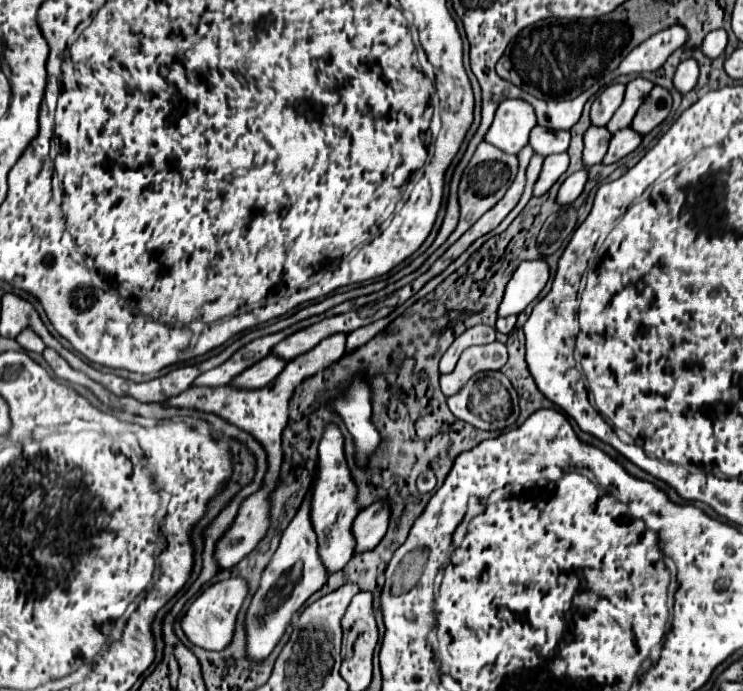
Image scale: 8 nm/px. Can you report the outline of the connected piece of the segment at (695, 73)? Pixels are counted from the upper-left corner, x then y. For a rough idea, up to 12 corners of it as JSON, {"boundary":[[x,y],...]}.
{"boundary":[[695,58],[679,64],[673,82],[681,94],[695,88],[699,64]]}

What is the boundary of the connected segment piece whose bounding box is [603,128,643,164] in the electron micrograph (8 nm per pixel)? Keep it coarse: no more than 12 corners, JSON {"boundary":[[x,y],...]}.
{"boundary":[[633,128],[615,132],[603,164],[625,158],[641,144]]}

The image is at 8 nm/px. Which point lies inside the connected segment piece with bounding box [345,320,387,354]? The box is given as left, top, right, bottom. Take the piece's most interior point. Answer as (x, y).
(359, 337)

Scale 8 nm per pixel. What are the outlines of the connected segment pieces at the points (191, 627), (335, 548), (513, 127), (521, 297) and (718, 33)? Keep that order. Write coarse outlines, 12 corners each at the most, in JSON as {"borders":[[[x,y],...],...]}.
{"borders":[[[249,582],[207,588],[181,626],[205,650],[225,650]],[[339,426],[319,442],[311,522],[331,574],[355,552],[361,512]],[[529,102],[499,104],[485,140],[517,154],[537,126]],[[545,260],[521,262],[499,316],[521,314],[549,280]],[[713,30],[703,40],[703,54],[717,58],[727,46],[727,32]]]}

